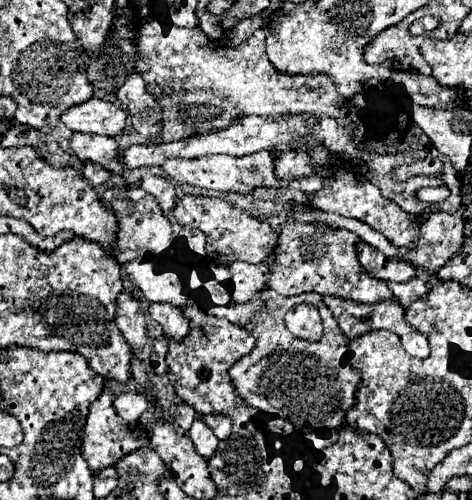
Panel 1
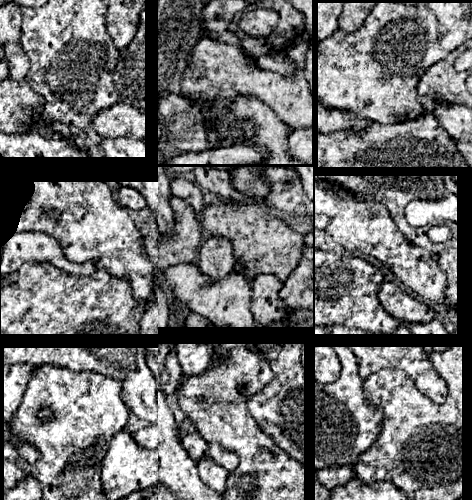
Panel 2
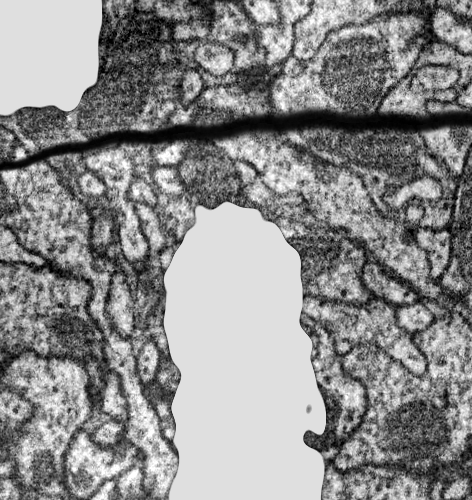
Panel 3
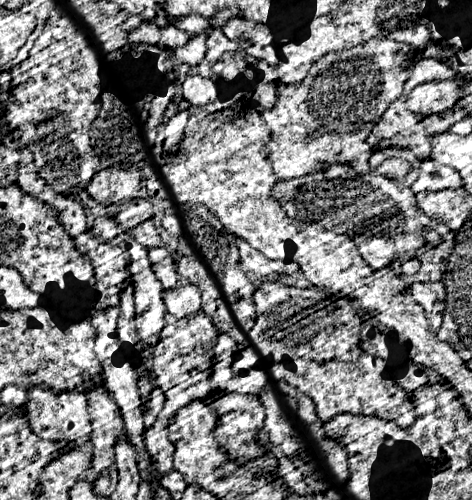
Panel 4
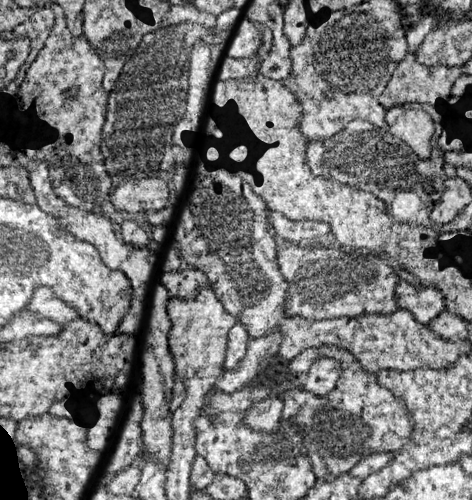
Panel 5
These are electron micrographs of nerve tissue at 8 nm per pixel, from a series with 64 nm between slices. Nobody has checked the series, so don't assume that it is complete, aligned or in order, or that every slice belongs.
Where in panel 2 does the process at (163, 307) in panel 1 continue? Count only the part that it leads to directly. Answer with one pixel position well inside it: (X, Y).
(195, 355)

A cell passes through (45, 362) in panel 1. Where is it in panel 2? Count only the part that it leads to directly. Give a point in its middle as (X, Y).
(87, 409)

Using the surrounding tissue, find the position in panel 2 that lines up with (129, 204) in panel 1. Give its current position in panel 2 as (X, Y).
(160, 210)

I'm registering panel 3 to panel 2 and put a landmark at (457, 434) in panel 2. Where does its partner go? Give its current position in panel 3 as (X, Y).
(436, 408)

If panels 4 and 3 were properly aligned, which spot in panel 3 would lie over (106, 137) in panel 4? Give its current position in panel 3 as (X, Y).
(94, 124)

